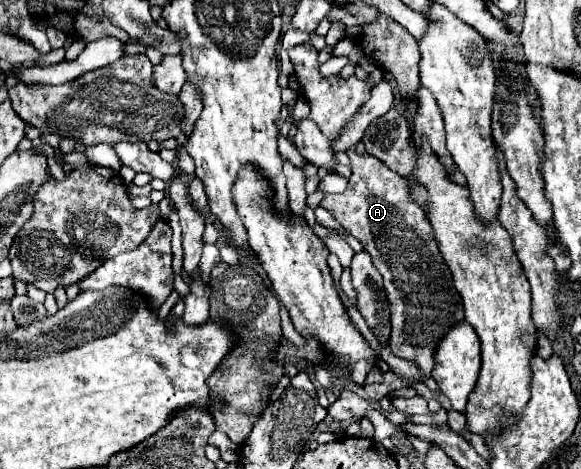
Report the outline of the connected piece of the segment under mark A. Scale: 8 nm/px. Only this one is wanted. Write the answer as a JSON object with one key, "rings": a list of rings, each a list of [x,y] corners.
{"rings":[[[347,149],[351,159],[349,185],[339,195],[325,195],[321,207],[371,255],[375,269],[383,275],[383,287],[391,303],[391,337],[389,349],[395,357],[413,361],[421,379],[433,369],[433,349],[437,341],[457,323],[463,321],[463,301],[453,287],[439,247],[433,239],[431,225],[409,195],[407,181],[391,173],[379,159]]]}

